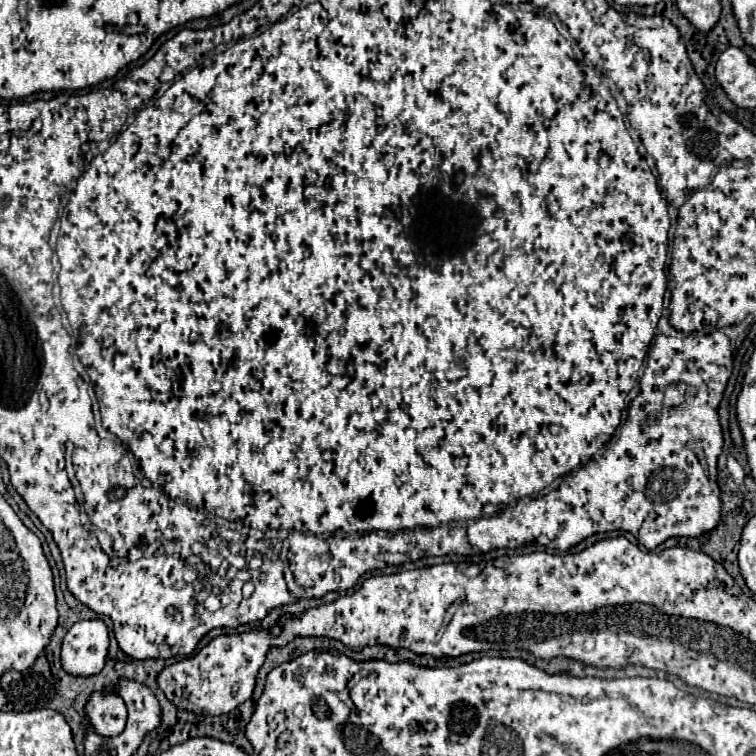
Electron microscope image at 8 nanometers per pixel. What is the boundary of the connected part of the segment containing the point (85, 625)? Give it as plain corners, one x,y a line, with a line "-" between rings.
102,620
76,622
62,640
62,668
72,676
94,676
104,668
108,628

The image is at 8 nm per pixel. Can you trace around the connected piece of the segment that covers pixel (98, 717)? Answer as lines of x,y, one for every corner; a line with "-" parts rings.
96,692
86,704
86,716
102,736
118,736
126,726
124,702
112,692

